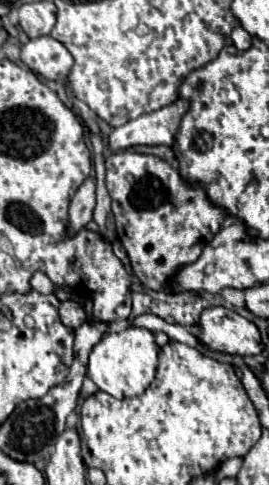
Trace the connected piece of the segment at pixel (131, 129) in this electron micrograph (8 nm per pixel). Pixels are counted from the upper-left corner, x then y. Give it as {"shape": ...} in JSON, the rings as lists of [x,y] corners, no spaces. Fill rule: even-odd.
{"shape":[[[176,99],[172,105],[166,105],[152,113],[144,113],[138,119],[116,127],[108,137],[108,151],[120,153],[136,145],[172,145],[174,133],[182,115],[188,111],[188,105],[190,103],[186,99]]]}

